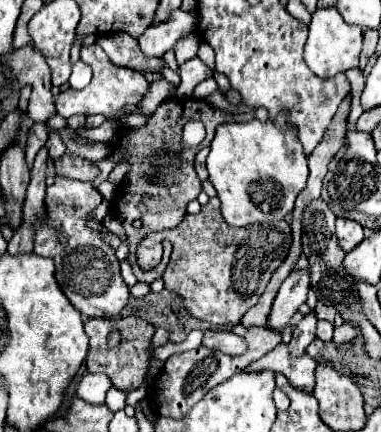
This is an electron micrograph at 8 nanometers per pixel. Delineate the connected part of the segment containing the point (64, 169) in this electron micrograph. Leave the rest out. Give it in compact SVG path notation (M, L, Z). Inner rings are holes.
M63 155L59 161L55 161L57 175L69 177L69 179L81 179L81 181L93 181L97 177L97 167L81 157L71 157Z

